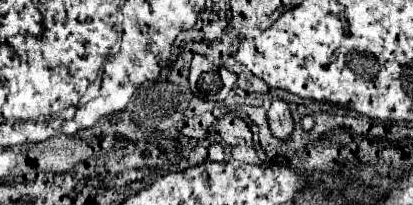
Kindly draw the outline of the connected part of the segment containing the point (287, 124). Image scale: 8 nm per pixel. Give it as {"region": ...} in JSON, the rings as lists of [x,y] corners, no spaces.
{"region":[[[274,100],[268,108],[268,124],[276,138],[288,138],[288,132],[292,130],[294,122],[288,112],[288,104],[284,100]]]}

